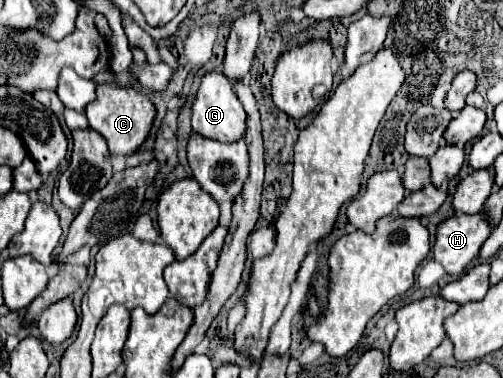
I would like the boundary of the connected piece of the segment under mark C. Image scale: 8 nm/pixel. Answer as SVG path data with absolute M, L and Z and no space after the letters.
M99 84L97 100L85 108L85 116L89 120L89 126L107 140L109 152L113 156L129 156L137 152L147 140L155 120L155 106L145 94L137 92L137 88L127 88L117 84Z

